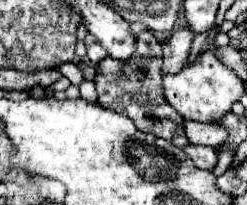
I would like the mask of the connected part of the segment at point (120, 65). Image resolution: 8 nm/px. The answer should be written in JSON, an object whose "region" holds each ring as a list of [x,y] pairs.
{"region":[[[137,34],[135,40],[135,56],[131,60],[113,60],[113,58],[103,58],[97,64],[97,74],[95,74],[95,88],[97,88],[97,102],[101,108],[119,112],[129,116],[135,126],[141,132],[151,132],[179,148],[187,146],[189,140],[185,138],[183,132],[183,118],[179,112],[175,112],[165,96],[163,96],[163,86],[161,86],[161,66],[163,66],[163,56],[161,56],[161,44],[153,34]]]}

